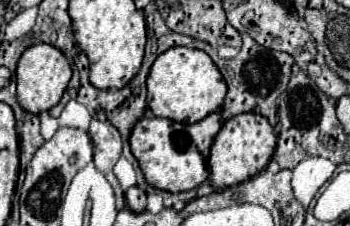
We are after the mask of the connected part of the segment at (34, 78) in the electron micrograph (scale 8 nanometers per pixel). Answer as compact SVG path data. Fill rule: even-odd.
M34 43L18 59L16 85L18 85L18 103L20 103L20 107L34 113L34 115L52 109L60 101L62 93L66 91L70 75L72 75L70 63L62 55L60 49L56 49L48 43Z

